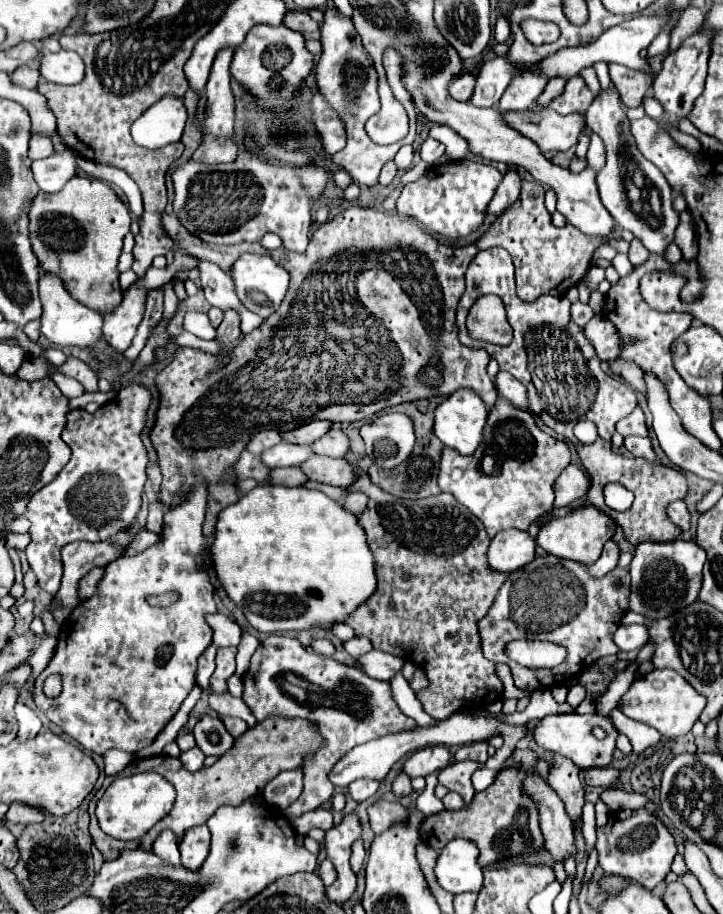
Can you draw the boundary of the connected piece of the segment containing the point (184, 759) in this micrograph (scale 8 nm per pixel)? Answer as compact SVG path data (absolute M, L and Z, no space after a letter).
M195 746L195 748L187 750L187 752L181 752L179 760L181 760L181 764L183 764L183 766L185 766L189 772L195 772L195 770L203 768L203 760L205 760L205 754L201 754L201 750Z

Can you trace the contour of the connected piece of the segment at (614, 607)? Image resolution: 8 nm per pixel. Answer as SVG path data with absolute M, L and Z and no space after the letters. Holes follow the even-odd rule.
M553 554L535 556L527 566L507 576L491 610L477 622L483 656L495 664L507 664L517 688L533 692L539 688L565 686L599 658L619 652L613 644L613 630L617 630L617 626L621 624L621 616L629 610L629 594L629 568L615 568L603 578L593 578L589 574L589 568L579 562L565 560ZM617 578L623 582L621 588L613 586ZM521 638L555 642L567 648L567 658L563 664L551 670L523 668L509 660L503 652L507 642Z

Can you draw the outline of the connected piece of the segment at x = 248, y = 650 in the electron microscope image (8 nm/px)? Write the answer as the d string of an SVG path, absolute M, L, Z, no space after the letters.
M245 632L241 638L241 644L237 646L237 650L239 650L237 652L237 674L239 676L243 676L247 672L249 660L251 660L253 652L257 650L257 646L259 646L259 640L255 636L251 636L249 632Z

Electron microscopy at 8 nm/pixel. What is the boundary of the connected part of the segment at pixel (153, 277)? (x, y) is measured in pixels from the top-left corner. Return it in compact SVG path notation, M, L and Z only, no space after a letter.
M173 250L174 261L171 265L167 265L167 268L159 270L155 266L151 266L145 276L137 278L135 284L131 284L127 290L123 290L123 300L119 302L117 308L113 308L109 314L103 316L103 338L107 340L107 344L113 348L113 352L125 352L129 346L131 346L131 340L135 338L135 332L137 332L137 326L141 324L143 320L143 314L145 314L145 302L147 302L147 294L155 288L161 288L163 284L171 282L176 272L181 268L189 268L193 270L197 267L199 260L190 254L183 254L179 250Z

